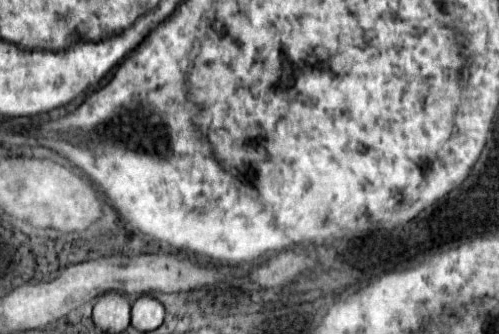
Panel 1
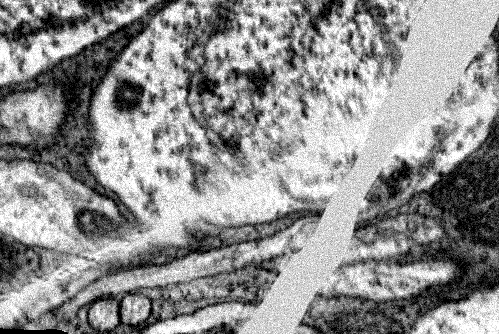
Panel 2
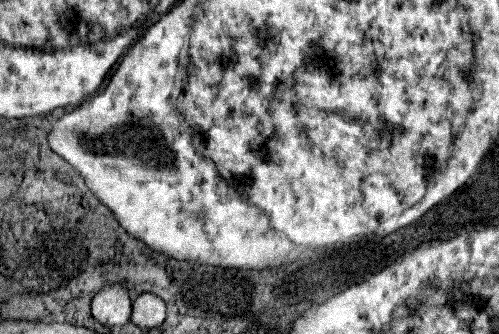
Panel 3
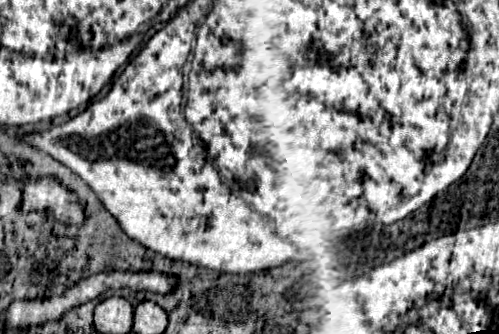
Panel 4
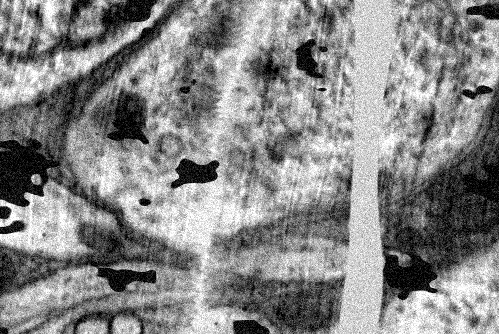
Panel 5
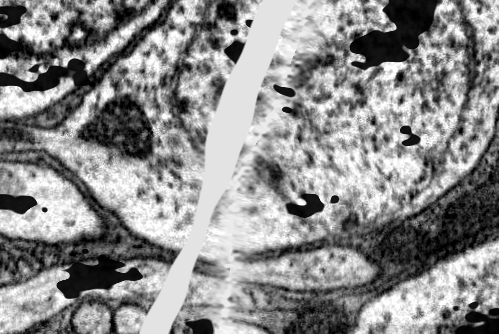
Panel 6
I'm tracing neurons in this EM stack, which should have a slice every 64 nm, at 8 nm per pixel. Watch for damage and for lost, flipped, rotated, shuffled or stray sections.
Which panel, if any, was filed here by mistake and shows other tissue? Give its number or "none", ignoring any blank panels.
none

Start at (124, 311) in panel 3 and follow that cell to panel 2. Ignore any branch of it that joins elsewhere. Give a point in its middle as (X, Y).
(104, 316)

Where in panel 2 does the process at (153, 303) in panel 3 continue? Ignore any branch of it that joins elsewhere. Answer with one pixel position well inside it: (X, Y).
(136, 309)

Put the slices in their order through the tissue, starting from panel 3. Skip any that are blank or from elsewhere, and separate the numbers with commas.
3, 4, 1, 6, 5, 2

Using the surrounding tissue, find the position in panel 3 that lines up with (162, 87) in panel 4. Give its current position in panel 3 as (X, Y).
(161, 80)

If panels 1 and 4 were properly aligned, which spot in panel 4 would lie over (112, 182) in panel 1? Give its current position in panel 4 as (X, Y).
(113, 189)

